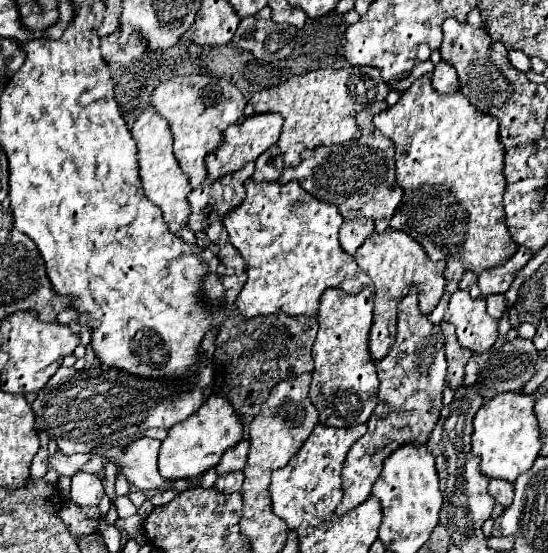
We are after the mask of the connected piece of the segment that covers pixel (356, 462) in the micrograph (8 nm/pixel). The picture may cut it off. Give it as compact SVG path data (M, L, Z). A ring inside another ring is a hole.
M414 288L402 298L398 306L396 342L388 356L376 362L376 370L380 380L378 404L368 420L368 432L350 448L346 456L342 470L344 498L336 508L338 516L356 508L370 496L370 490L380 476L384 458L404 444L426 444L440 418L442 388L446 382L444 338L440 326L432 324L428 316L420 312Z

